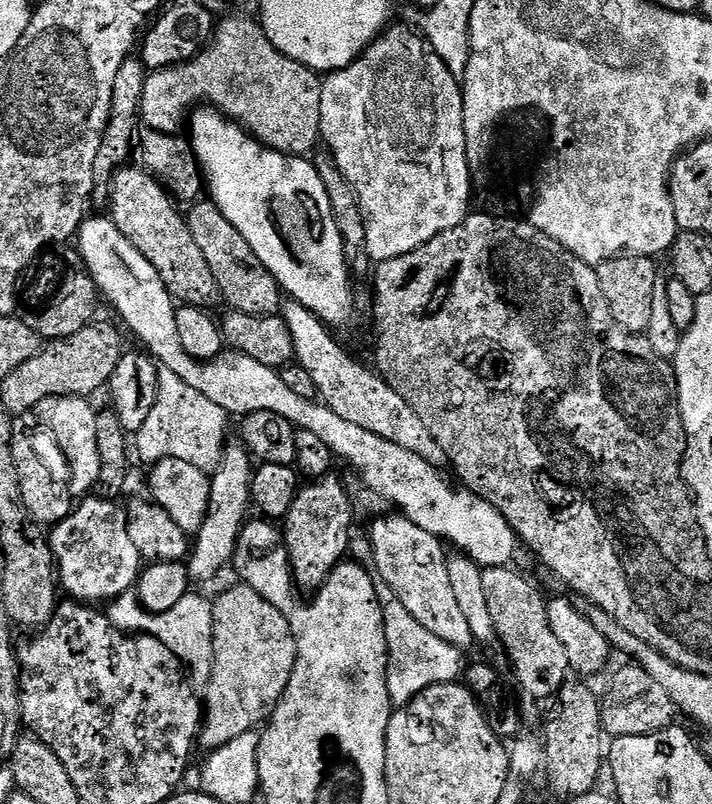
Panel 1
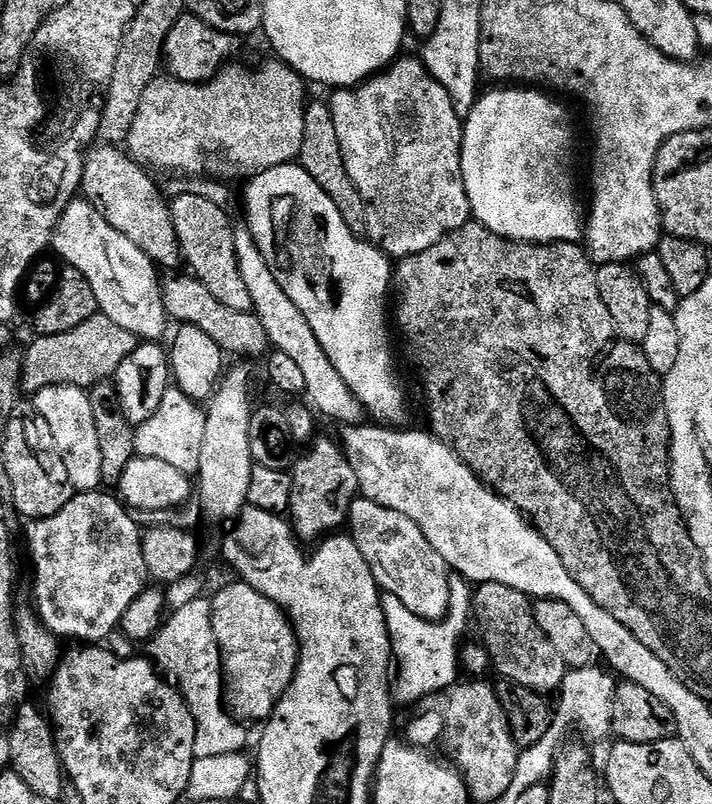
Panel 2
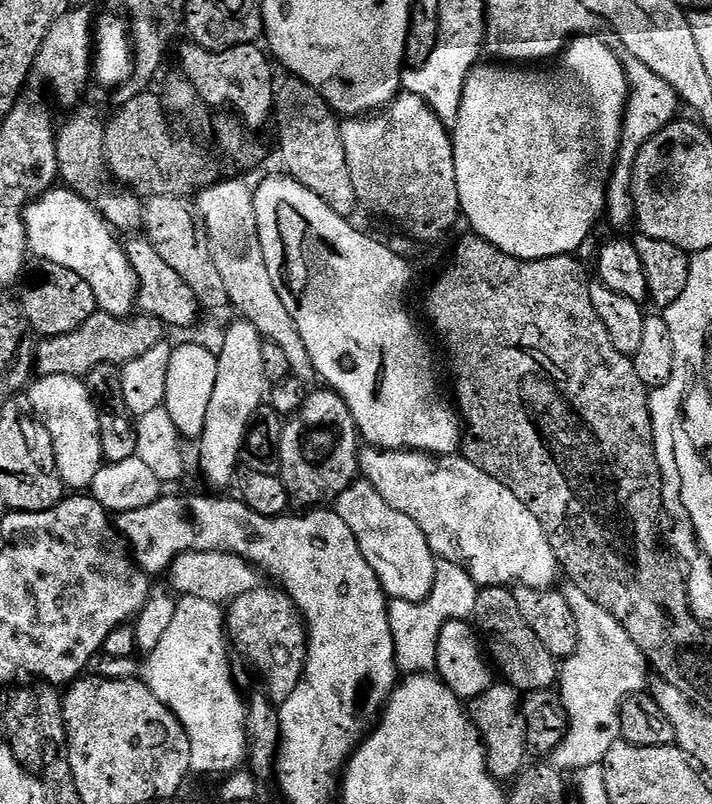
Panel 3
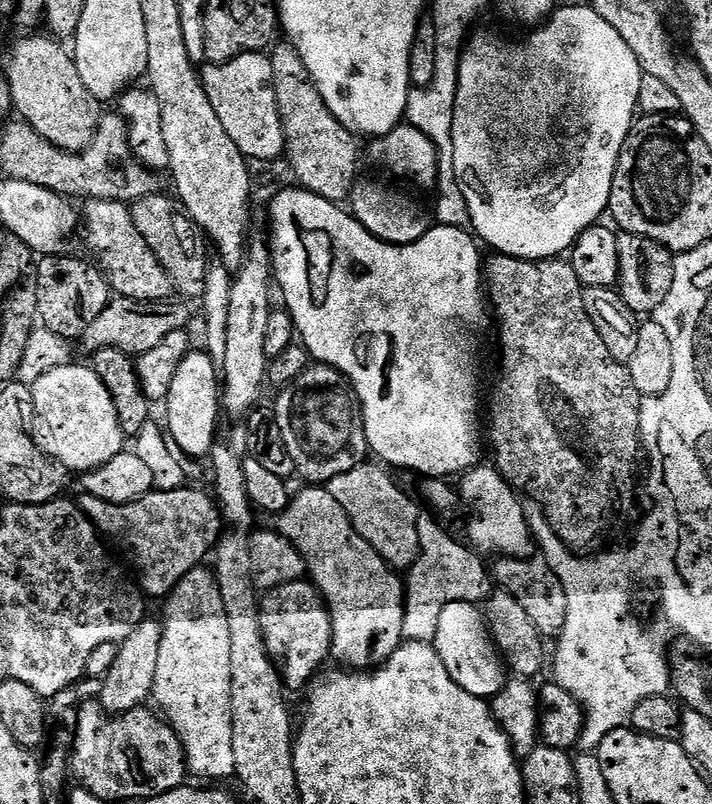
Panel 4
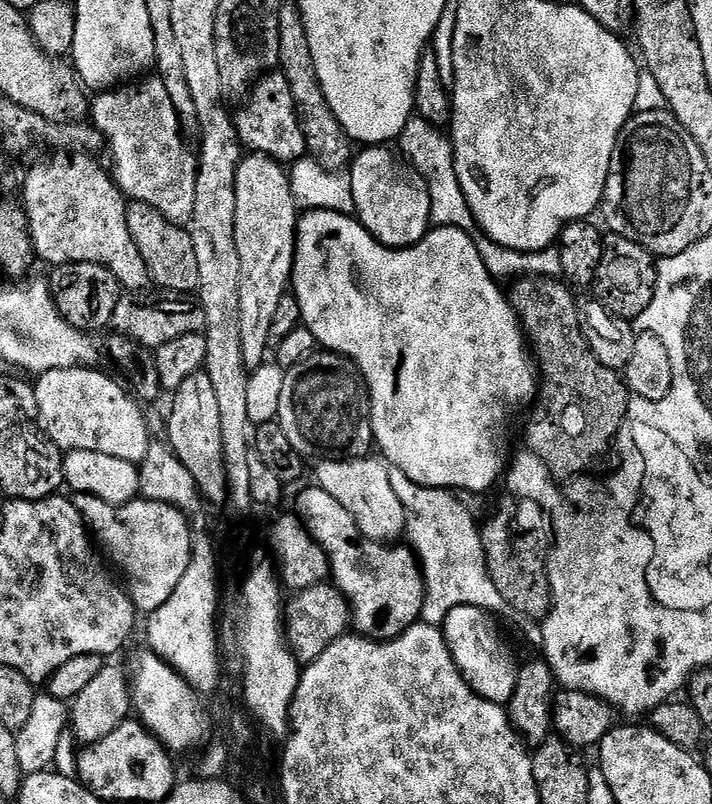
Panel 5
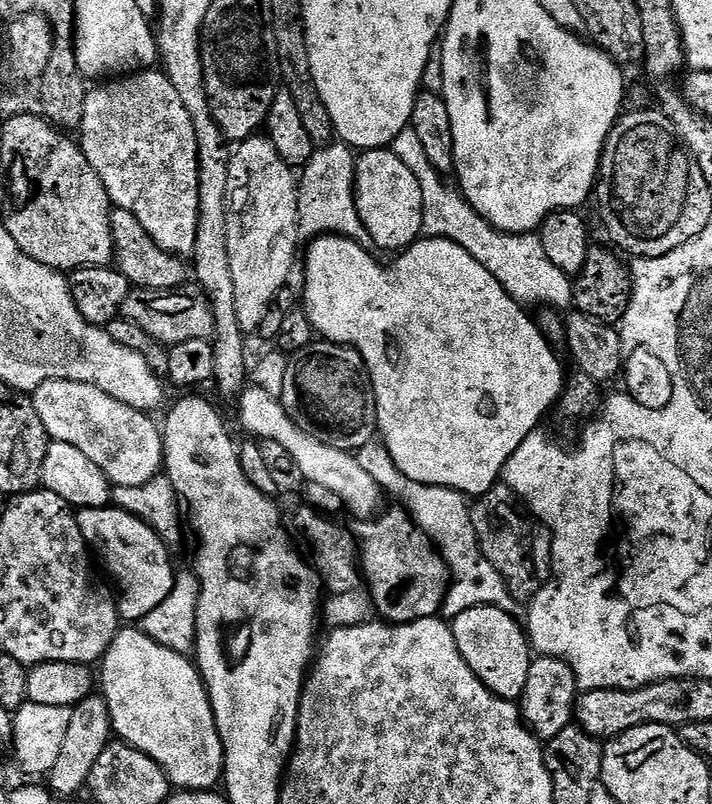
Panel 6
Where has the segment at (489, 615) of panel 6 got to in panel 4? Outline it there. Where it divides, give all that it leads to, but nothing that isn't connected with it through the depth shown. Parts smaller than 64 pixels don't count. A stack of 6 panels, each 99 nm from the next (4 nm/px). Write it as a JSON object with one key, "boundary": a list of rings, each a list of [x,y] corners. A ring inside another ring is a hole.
{"boundary":[[[466,601],[448,604],[438,620],[438,630],[432,644],[442,658],[447,673],[468,694],[492,700],[507,684],[508,670],[505,661],[492,640],[488,622],[479,605]]]}

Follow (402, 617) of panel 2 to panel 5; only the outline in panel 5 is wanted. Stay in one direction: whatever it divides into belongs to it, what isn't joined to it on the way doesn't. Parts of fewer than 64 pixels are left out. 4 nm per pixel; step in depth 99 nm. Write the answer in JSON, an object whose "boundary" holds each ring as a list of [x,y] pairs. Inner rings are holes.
{"boundary":[[[396,468],[388,476],[394,494],[406,512],[405,539],[420,561],[424,576],[423,623],[441,627],[450,610],[458,605],[470,605],[498,616],[517,617],[515,622],[527,642],[536,650],[543,649],[543,623],[525,615],[517,616],[513,607],[499,593],[486,566],[478,522],[476,524],[469,510],[455,497],[457,495],[449,489],[424,487]]]}

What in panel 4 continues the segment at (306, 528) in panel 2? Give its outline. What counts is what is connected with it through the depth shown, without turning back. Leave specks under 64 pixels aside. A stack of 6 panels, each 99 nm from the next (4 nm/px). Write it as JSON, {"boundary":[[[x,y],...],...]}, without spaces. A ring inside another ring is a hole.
{"boundary":[[[313,363],[302,375],[281,391],[276,400],[274,411],[278,426],[282,426],[282,438],[286,438],[286,450],[294,458],[296,476],[312,486],[327,486],[338,474],[346,474],[354,467],[352,460],[352,431],[357,431],[358,417],[361,415],[360,399],[352,383],[337,368],[329,364]]]}

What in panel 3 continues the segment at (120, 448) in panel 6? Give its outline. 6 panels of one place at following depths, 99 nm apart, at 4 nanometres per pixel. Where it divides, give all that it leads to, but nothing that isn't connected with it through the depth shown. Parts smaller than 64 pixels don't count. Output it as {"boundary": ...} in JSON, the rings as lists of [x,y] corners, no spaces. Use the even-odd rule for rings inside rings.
{"boundary":[[[40,376],[27,389],[27,396],[52,439],[52,452],[56,455],[55,471],[60,479],[72,490],[91,489],[105,458],[102,412],[87,383],[79,376]]]}

